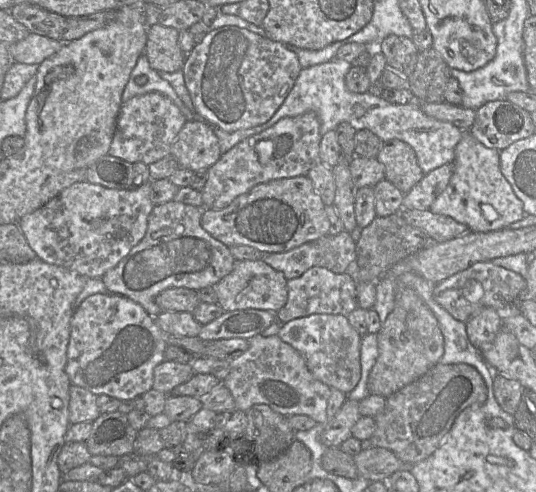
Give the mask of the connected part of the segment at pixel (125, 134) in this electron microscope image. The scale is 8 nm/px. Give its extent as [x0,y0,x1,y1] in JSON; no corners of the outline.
[108,92,186,164]

